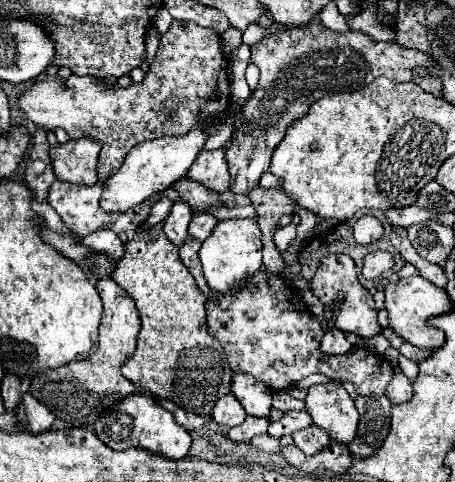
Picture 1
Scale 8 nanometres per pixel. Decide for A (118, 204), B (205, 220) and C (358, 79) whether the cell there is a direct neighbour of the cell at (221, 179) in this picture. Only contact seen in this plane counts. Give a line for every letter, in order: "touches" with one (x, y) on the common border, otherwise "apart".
A: touches (192, 162)
B: apart
C: touches (227, 168)

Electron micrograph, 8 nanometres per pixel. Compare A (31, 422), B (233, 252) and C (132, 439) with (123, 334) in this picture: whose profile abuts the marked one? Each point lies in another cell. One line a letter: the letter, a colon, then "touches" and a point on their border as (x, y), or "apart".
A: touches (42, 403)
B: apart
C: touches (112, 406)

